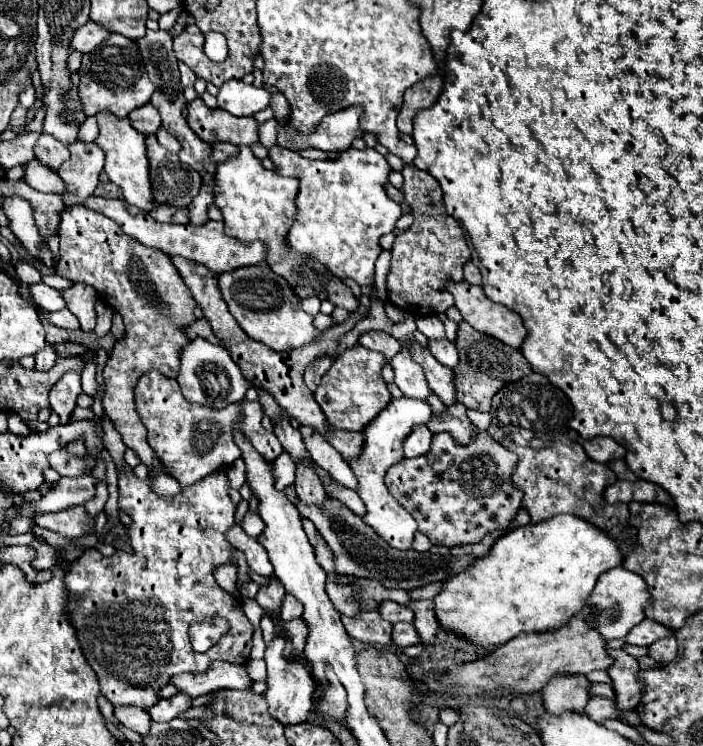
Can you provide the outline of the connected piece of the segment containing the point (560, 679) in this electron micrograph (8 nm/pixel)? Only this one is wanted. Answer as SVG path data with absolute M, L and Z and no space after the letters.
M557 675L553 677L543 689L541 689L541 705L547 713L551 715L561 715L561 713L581 713L585 709L585 701L589 695L589 681L583 675Z

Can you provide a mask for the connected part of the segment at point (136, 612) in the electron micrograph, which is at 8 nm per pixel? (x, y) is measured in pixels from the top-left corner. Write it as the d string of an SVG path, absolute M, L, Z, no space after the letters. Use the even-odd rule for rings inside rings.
M125 463L123 471L119 471L119 509L129 513L133 521L127 527L131 553L117 549L113 555L103 557L99 551L87 549L73 561L71 571L65 575L65 587L69 591L67 617L75 627L87 663L99 679L101 693L113 705L137 705L147 711L159 701L157 691L179 673L203 673L211 661L217 659L237 665L247 663L253 647L253 627L237 599L223 591L213 577L215 567L233 563L231 553L235 551L229 541L225 541L225 531L235 525L235 505L229 499L227 471L209 473L209 477L203 477L195 485L183 487L175 497L159 497L151 491L151 477L135 477L133 469ZM209 617L227 619L231 629L209 651L195 653L187 635L189 625Z

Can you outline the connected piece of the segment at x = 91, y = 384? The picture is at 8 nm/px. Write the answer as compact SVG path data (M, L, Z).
M91 360L88 362L92 364L85 364L85 368L81 374L82 391L93 396L96 394L98 388L96 381L96 367Z

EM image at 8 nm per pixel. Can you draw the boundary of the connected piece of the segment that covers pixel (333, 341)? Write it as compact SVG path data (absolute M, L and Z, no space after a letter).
M173 255L171 257L171 263L175 265L177 273L181 275L181 279L185 281L185 285L189 287L189 291L193 293L193 299L197 301L197 305L201 307L203 311L203 317L207 319L209 327L213 329L213 335L219 339L219 343L223 347L227 347L227 351L231 351L231 359L237 363L237 367L241 369L243 377L251 383L251 387L257 387L257 389L263 389L267 391L269 395L275 397L275 401L281 405L283 411L287 411L289 417L297 419L299 423L305 423L305 425L313 425L317 433L321 433L327 425L325 421L325 415L321 415L321 407L317 405L317 401L313 399L313 393L307 389L305 381L303 381L303 373L307 369L307 365L317 357L317 355L329 355L333 357L337 353L337 347L339 347L339 339L351 331L355 327L356 323L365 318L370 308L370 297L362 295L360 297L360 307L357 313L352 313L347 317L345 323L339 323L335 327L329 327L321 333L321 337L309 345L303 345L299 349L291 349L291 351L285 351L285 353L275 353L271 351L269 347L253 341L251 337L245 337L245 331L237 325L237 321L233 321L233 315L229 313L219 289L217 289L217 283L215 283L215 277L211 275L211 271L203 265L197 265L193 261L185 261L183 257L177 257Z

